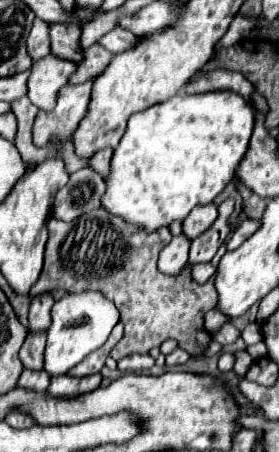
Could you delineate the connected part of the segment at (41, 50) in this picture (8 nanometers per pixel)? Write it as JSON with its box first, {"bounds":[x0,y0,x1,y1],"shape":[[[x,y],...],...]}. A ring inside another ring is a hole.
{"bounds":[27,19,51,61],"shape":[[[37,19],[33,23],[33,29],[29,33],[29,39],[27,39],[27,51],[29,55],[37,61],[39,57],[45,57],[47,53],[51,53],[51,37],[49,37],[49,23]]]}

